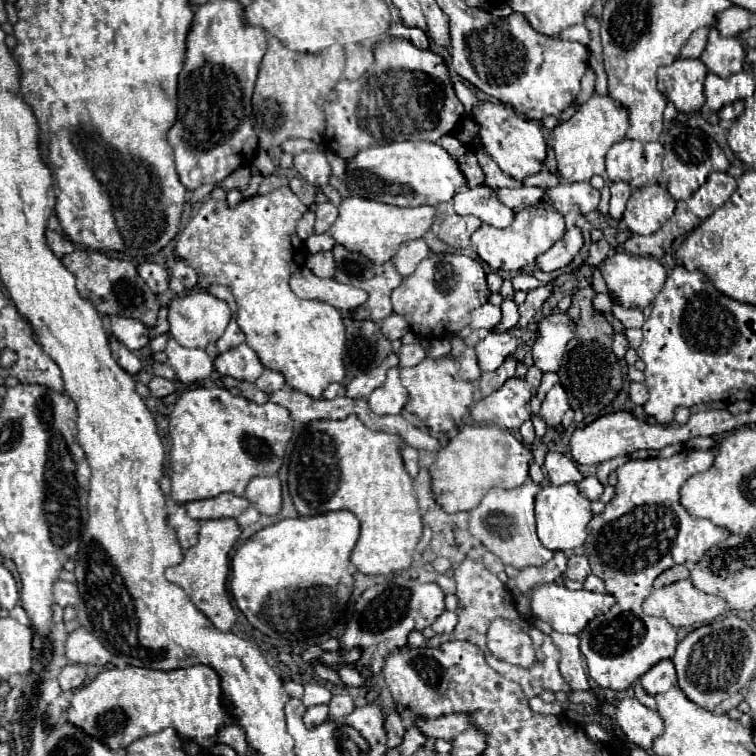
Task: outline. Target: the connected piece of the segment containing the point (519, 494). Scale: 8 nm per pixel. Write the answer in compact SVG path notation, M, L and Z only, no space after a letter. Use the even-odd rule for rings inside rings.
M526 481L522 487L516 489L502 489L492 487L482 503L470 511L470 531L472 535L492 553L496 553L506 565L514 565L516 569L524 569L528 565L544 565L552 559L552 551L544 549L536 535L536 521L534 521L534 497L540 491L540 485L534 481Z

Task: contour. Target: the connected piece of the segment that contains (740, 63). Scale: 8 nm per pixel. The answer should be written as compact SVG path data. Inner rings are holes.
M716 27L710 29L708 45L700 57L710 73L730 77L744 67L744 47L738 37L722 37Z

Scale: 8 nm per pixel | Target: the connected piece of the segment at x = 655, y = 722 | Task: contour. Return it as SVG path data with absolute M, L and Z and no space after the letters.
M622 699L616 707L616 723L626 733L626 737L642 747L650 749L654 739L664 733L664 721L658 711L650 711L638 699Z

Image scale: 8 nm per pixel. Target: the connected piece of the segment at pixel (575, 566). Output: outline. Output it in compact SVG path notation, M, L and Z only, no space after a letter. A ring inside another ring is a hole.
M572 555L568 559L568 569L564 571L564 577L566 579L572 579L572 581L584 581L590 573L590 565L588 565L588 559L584 555Z

